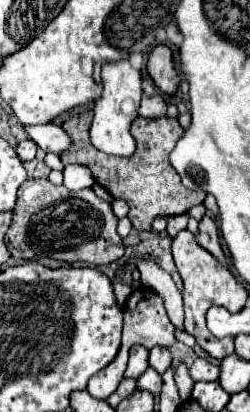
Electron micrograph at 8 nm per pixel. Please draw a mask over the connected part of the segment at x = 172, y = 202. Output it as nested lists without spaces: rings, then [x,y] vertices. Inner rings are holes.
[[[82,112],[76,116],[70,116],[62,128],[64,132],[68,132],[72,146],[62,152],[62,162],[64,164],[84,164],[90,168],[94,180],[106,188],[114,198],[124,200],[130,210],[128,210],[128,218],[132,222],[132,226],[140,232],[148,232],[150,224],[154,218],[158,216],[176,216],[176,214],[184,214],[188,212],[192,206],[202,204],[206,198],[206,192],[202,190],[188,190],[182,186],[180,176],[176,174],[176,170],[168,164],[168,154],[172,152],[172,148],[176,146],[176,140],[184,134],[182,126],[178,124],[176,118],[136,118],[132,122],[132,136],[136,140],[136,152],[130,158],[116,158],[116,156],[108,156],[102,154],[100,150],[92,148],[90,140],[88,140],[88,124],[92,122],[92,112]]]

